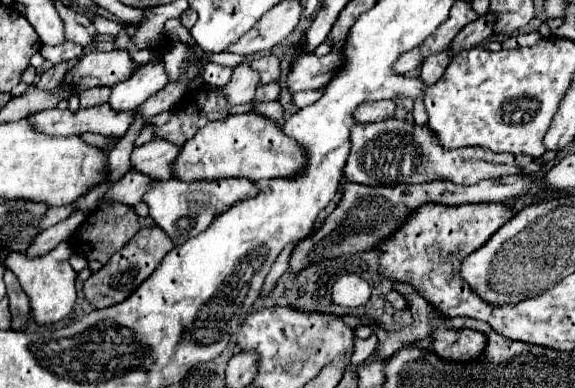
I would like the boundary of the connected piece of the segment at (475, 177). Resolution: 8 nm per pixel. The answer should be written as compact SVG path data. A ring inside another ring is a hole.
M385 119L379 123L355 123L351 127L351 153L343 169L345 179L361 185L397 185L397 183L431 183L451 181L473 185L483 179L497 179L503 175L531 175L545 167L543 159L511 153L489 153L485 147L443 149L437 135L427 125L415 125L399 119Z

